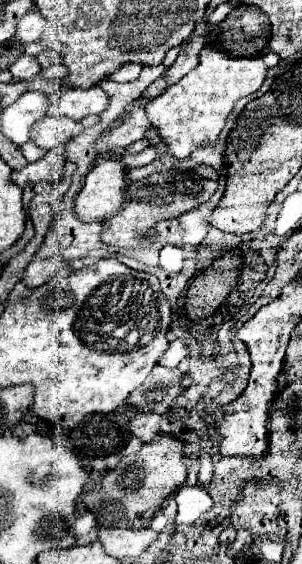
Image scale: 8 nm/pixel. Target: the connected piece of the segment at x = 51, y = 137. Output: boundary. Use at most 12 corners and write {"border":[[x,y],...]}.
{"border":[[48,116],[32,140],[48,152],[68,142],[76,122]]}

